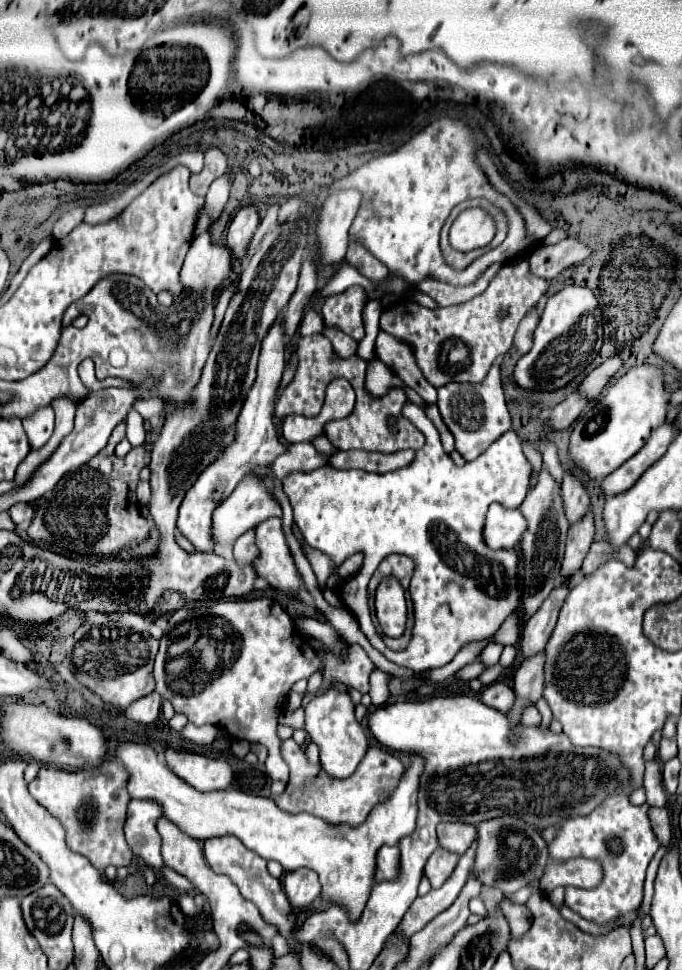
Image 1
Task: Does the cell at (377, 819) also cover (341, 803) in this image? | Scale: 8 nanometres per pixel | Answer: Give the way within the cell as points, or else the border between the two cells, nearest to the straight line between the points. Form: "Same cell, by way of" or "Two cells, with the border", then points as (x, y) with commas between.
Two cells, with the border (303, 812), (313, 814), (331, 825), (356, 827), (366, 821), (372, 808), (377, 807), (381, 801), (384, 801), (397, 785)

